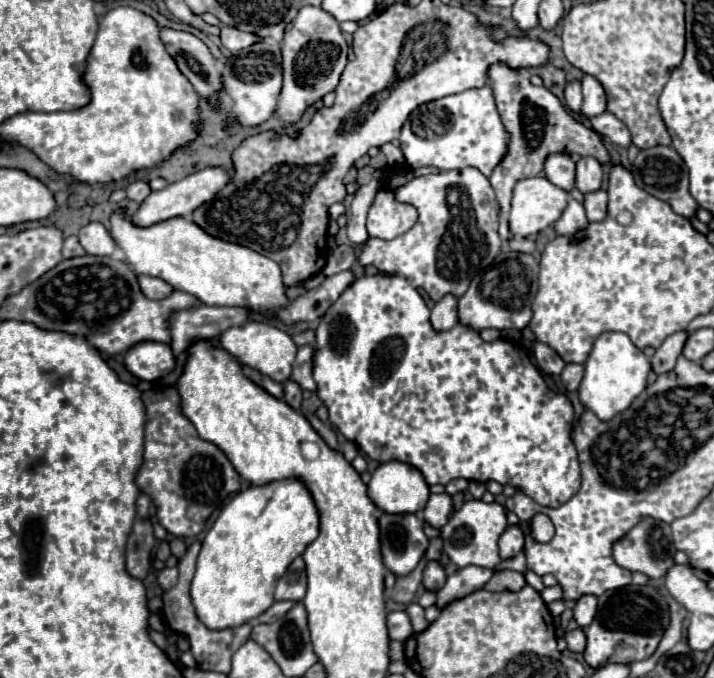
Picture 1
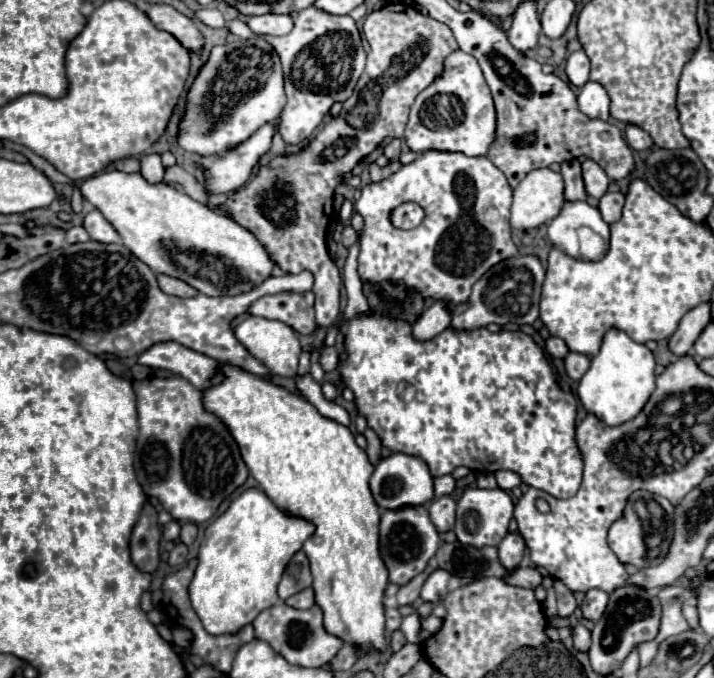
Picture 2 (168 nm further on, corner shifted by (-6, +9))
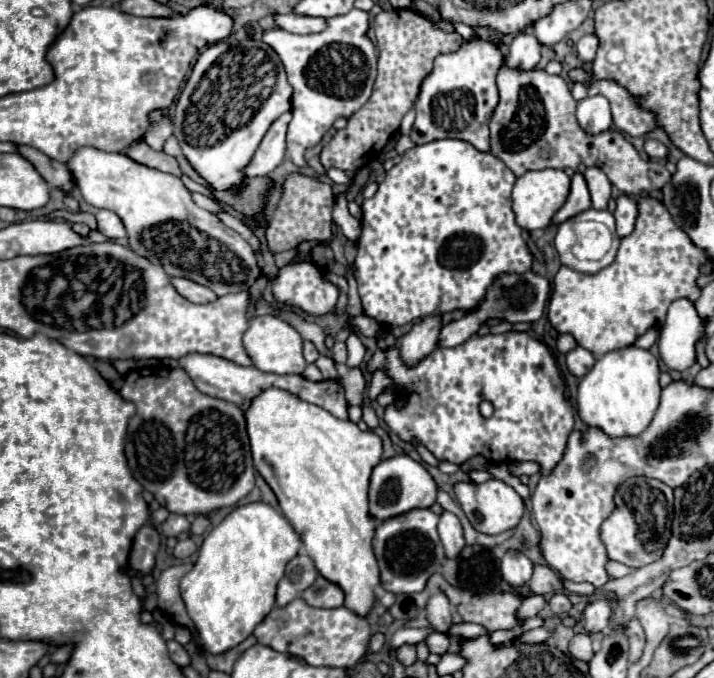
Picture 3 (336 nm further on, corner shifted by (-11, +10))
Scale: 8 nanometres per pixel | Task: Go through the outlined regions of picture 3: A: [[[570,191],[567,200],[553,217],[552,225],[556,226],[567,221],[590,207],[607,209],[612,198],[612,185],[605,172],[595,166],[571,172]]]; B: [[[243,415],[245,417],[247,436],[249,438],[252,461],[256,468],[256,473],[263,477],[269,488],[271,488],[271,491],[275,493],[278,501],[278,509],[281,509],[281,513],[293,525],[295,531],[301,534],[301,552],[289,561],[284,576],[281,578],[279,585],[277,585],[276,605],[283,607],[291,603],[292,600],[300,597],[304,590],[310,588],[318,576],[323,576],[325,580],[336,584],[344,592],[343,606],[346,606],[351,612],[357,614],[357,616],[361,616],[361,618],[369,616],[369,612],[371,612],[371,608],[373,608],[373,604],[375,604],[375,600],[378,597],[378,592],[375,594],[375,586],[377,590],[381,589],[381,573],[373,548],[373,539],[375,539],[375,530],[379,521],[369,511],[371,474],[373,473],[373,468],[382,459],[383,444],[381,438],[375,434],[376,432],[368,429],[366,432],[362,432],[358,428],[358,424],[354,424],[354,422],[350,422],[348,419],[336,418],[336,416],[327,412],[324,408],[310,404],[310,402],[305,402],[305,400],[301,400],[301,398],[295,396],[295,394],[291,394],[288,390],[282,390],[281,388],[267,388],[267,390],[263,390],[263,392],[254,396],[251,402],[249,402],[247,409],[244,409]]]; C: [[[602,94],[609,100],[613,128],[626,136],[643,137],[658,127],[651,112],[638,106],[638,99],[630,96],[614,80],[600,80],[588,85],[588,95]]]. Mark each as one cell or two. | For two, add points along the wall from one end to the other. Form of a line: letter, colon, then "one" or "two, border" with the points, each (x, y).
A: two, border (583, 170), (582, 175), (588, 188), (592, 206)
B: two, border (301, 552), (305, 552), (311, 558), (314, 567), (320, 575)
C: one

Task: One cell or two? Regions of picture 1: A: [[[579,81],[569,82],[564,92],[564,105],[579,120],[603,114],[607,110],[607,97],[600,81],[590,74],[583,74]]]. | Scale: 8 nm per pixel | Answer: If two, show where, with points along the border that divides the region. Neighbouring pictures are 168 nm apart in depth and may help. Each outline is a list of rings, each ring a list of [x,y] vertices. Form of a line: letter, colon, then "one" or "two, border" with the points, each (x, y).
A: two, border (579, 80), (582, 94), (580, 108), (585, 119)

